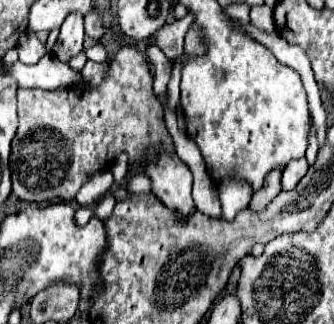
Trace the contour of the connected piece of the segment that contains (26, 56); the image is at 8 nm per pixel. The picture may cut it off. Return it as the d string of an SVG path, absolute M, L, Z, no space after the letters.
M26 29L24 35L20 35L20 41L18 41L16 49L20 53L20 61L26 63L26 65L34 65L34 63L38 63L46 55L44 43L40 43L36 33L30 31L30 29Z

